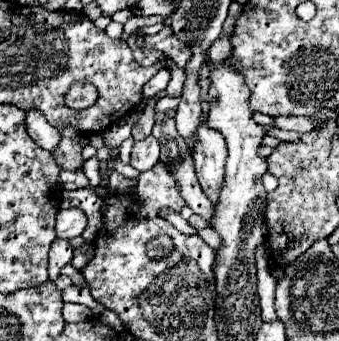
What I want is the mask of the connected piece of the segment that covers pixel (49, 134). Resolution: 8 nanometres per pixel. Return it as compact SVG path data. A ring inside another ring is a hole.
M36 108L26 110L26 130L28 136L46 150L52 150L58 144L58 130Z

